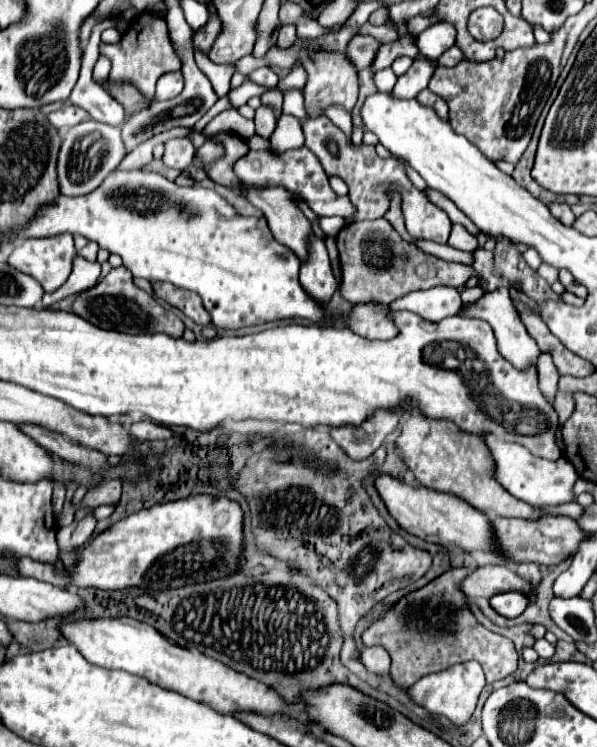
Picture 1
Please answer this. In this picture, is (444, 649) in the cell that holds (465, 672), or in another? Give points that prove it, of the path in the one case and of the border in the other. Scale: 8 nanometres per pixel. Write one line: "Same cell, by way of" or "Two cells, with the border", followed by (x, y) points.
Two cells, with the border (408, 689), (423, 676), (446, 670), (456, 663), (466, 661), (481, 663), (486, 684)

